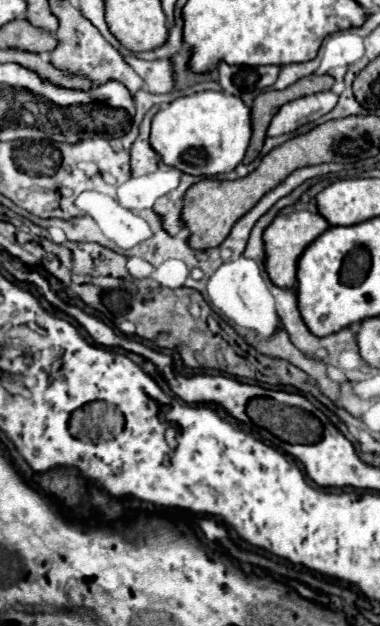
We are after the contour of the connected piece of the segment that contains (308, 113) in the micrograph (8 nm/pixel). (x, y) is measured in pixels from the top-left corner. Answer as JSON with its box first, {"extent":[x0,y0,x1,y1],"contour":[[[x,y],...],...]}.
{"extent":[268,90,338,136],"contour":[[[330,90],[296,98],[296,100],[284,104],[284,108],[280,108],[280,112],[272,118],[268,136],[290,134],[290,132],[298,130],[300,126],[314,122],[320,116],[328,114],[336,104],[338,104],[338,94],[334,94]]]}

